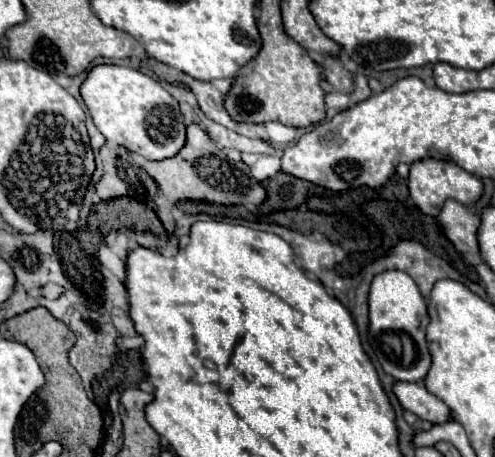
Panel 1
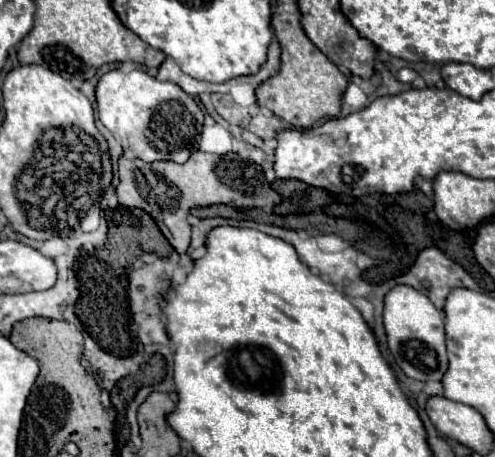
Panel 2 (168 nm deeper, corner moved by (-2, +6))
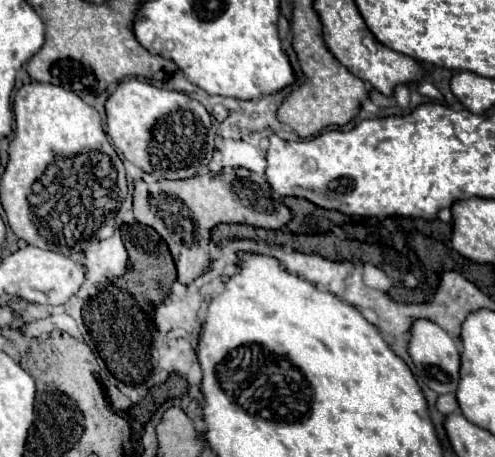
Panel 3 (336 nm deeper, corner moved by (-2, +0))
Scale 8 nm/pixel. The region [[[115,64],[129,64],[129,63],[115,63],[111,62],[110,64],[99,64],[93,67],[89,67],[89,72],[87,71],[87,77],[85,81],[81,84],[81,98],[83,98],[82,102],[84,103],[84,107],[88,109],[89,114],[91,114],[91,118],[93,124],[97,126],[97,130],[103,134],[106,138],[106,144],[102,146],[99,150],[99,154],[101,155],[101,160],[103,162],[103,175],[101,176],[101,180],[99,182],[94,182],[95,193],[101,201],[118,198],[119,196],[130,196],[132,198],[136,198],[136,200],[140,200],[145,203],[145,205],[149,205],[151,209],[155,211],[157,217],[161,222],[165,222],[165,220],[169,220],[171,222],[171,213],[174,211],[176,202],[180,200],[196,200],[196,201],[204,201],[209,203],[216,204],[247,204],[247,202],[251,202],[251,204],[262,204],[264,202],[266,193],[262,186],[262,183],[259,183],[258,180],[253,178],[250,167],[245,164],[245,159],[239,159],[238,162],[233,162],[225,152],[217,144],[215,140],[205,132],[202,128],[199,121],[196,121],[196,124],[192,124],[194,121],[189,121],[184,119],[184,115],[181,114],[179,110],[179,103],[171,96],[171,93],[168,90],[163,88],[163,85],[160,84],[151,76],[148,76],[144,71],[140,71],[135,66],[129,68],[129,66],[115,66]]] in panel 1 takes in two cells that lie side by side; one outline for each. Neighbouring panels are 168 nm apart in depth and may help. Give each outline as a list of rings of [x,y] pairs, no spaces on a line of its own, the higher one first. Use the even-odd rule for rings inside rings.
[[[115,63],[99,64],[89,67],[87,77],[81,84],[81,98],[84,107],[88,109],[93,124],[97,126],[97,130],[106,138],[107,145],[124,146],[129,151],[140,154],[143,158],[151,161],[165,160],[175,156],[182,145],[185,144],[186,139],[186,125],[187,120],[179,110],[179,103],[171,96],[168,90],[163,88],[151,76],[148,76],[144,71],[140,71],[135,66],[115,66],[115,64],[129,64],[129,63]]]
[[[194,121],[187,122],[185,144],[181,150],[170,158],[165,160],[151,161],[143,158],[140,154],[129,151],[124,146],[104,144],[99,150],[101,160],[103,162],[103,175],[99,182],[94,182],[95,193],[101,201],[118,198],[119,196],[130,196],[136,198],[149,205],[155,211],[161,222],[169,220],[171,222],[171,213],[174,211],[176,202],[180,200],[196,200],[216,204],[262,204],[266,193],[258,180],[253,178],[250,167],[245,164],[245,159],[239,159],[238,162],[233,162],[225,152],[217,144],[215,140],[205,132],[199,121],[192,124]]]

